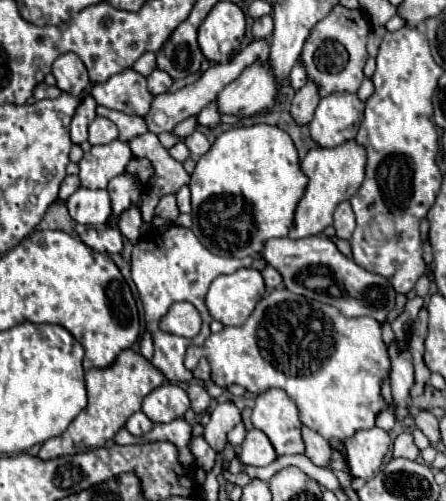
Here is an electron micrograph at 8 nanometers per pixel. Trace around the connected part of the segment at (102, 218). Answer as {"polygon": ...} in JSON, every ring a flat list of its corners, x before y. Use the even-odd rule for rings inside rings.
{"polygon":[[78,188,66,200,70,216,84,226,98,226,104,224,110,216,110,196,106,190,88,190]]}

